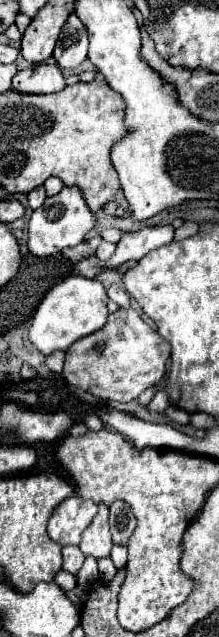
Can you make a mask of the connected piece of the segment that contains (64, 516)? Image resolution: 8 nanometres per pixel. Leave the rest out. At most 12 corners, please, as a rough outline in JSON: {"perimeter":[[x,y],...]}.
{"perimeter":[[66,498],[48,522],[50,538],[62,546],[80,544],[98,504]]}

